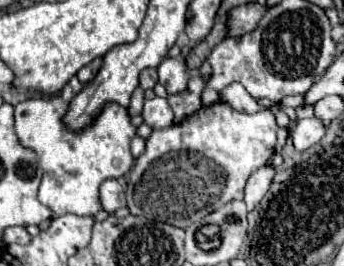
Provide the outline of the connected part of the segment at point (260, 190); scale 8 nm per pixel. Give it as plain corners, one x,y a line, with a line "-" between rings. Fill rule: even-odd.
264,164
248,178
246,190
244,190
244,202
246,202
248,210
252,210
264,198
264,194
268,192
268,188
274,180
274,174
276,174
276,170
272,166

